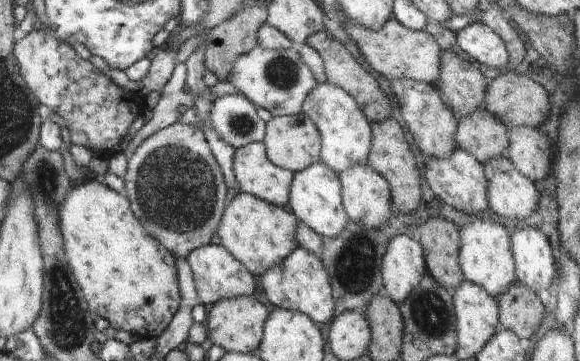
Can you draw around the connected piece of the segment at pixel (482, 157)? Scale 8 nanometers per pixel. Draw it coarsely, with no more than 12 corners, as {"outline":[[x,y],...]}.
{"outline":[[484,107],[458,121],[457,148],[481,164],[506,154],[508,129]]}

